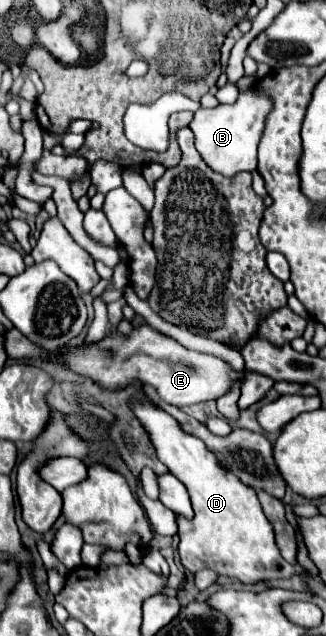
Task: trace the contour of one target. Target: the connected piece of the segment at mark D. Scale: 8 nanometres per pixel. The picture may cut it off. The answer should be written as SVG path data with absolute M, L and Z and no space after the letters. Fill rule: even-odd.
M140 397L130 401L130 409L146 429L152 445L156 447L158 459L186 485L190 493L194 509L192 525L178 525L180 559L188 571L196 573L206 567L224 577L240 579L242 583L288 579L302 573L300 565L288 563L278 553L272 525L262 513L254 489L242 485L234 473L218 463L216 455L198 437L184 433L180 423L166 411L146 403Z

